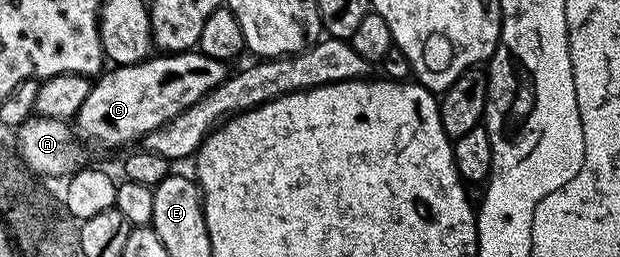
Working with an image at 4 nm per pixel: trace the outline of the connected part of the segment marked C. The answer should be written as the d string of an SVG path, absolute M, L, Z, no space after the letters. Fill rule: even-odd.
M189 49L186 51L181 51L179 53L160 53L157 54L157 59L155 57L149 57L144 59L141 63L135 63L134 65L126 65L125 67L116 65L111 69L105 70L103 74L99 76L93 82L92 88L90 89L90 97L86 97L86 101L82 101L82 109L78 109L76 118L74 120L74 131L77 136L85 144L93 143L96 147L124 147L127 148L129 145L127 143L132 143L135 141L143 140L146 133L150 133L154 129L158 129L163 125L163 123L169 123L174 117L178 117L178 113L182 113L182 109L190 109L190 105L194 105L194 101L198 101L202 97L206 97L210 93L210 89L217 87L223 79L228 78L230 74L229 64L222 59L215 59L214 57L206 57L201 55L199 50Z

